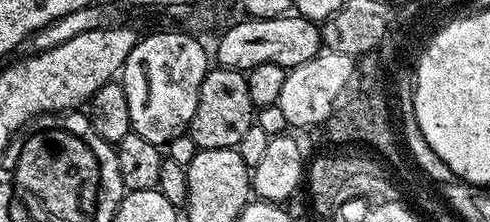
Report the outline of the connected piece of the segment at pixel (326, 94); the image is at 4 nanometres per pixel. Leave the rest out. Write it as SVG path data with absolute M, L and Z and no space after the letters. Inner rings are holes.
M325 49L315 55L315 59L307 59L307 63L299 63L299 67L288 70L283 79L283 91L279 91L276 105L283 111L283 117L289 127L305 129L308 125L324 126L333 114L339 98L349 88L349 81L355 72L355 59L351 55L343 55L339 51Z

